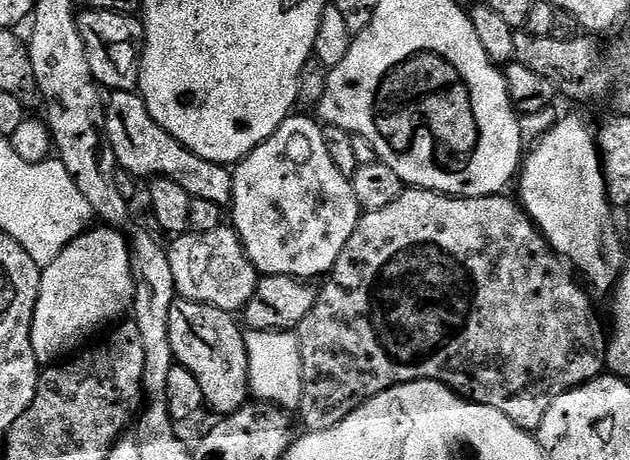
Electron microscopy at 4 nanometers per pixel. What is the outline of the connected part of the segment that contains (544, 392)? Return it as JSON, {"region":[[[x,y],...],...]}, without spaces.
{"region":[[[408,188],[394,202],[390,202],[390,206],[361,215],[354,234],[350,234],[350,242],[346,242],[338,262],[323,281],[324,289],[319,289],[310,314],[302,318],[298,329],[304,375],[304,393],[298,415],[304,419],[303,427],[307,431],[321,432],[338,426],[338,422],[358,410],[358,406],[394,386],[409,384],[415,380],[433,380],[446,385],[457,396],[506,414],[506,418],[510,418],[514,426],[518,426],[523,432],[535,434],[542,426],[542,418],[546,418],[546,410],[554,406],[557,398],[571,388],[581,388],[605,371],[606,328],[605,325],[604,328],[600,325],[600,320],[592,309],[592,300],[587,296],[589,293],[585,285],[577,279],[564,257],[549,246],[548,239],[540,233],[540,229],[523,207],[513,197],[512,200],[508,194],[443,196],[441,192],[431,192],[425,188]]]}

